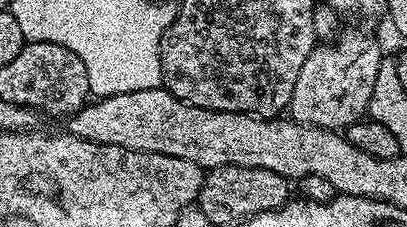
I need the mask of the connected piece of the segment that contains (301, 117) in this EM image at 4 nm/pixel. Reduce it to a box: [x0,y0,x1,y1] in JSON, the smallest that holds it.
[288,30,382,132]

